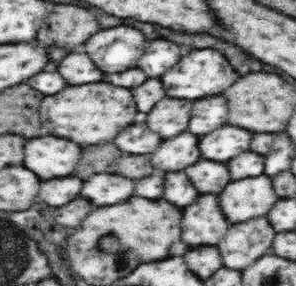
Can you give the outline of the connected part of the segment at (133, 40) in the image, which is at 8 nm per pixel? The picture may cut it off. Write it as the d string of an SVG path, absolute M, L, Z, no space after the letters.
M116 26L94 34L84 46L102 72L114 74L124 72L138 62L146 50L146 38L136 28Z

